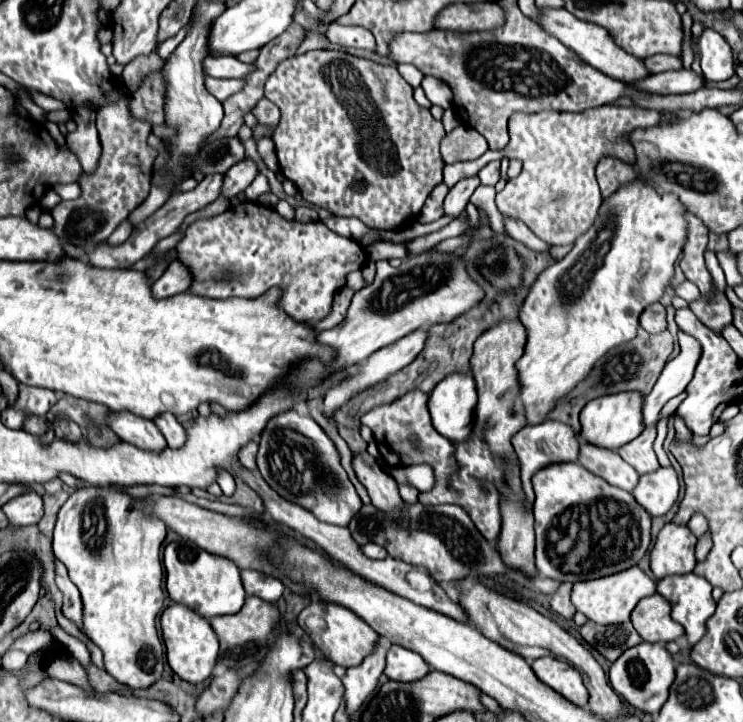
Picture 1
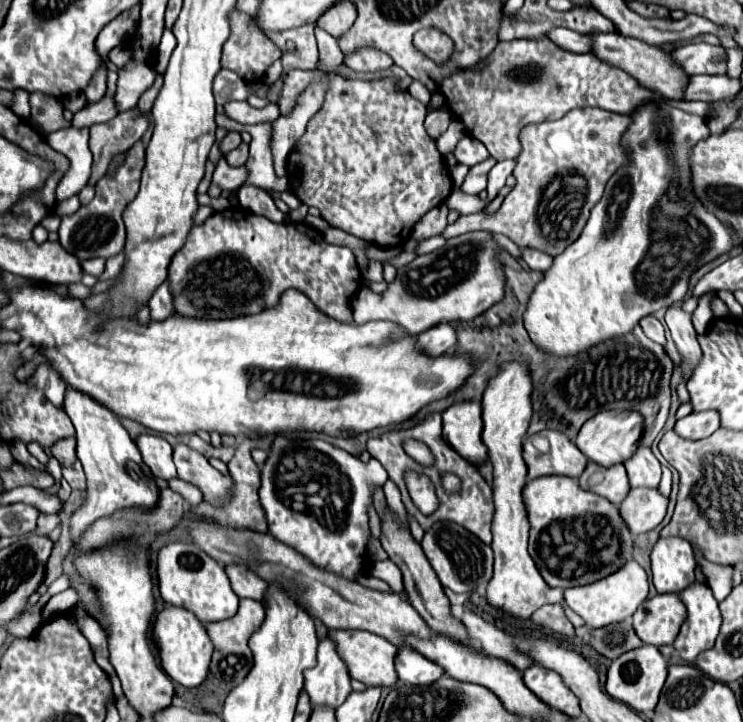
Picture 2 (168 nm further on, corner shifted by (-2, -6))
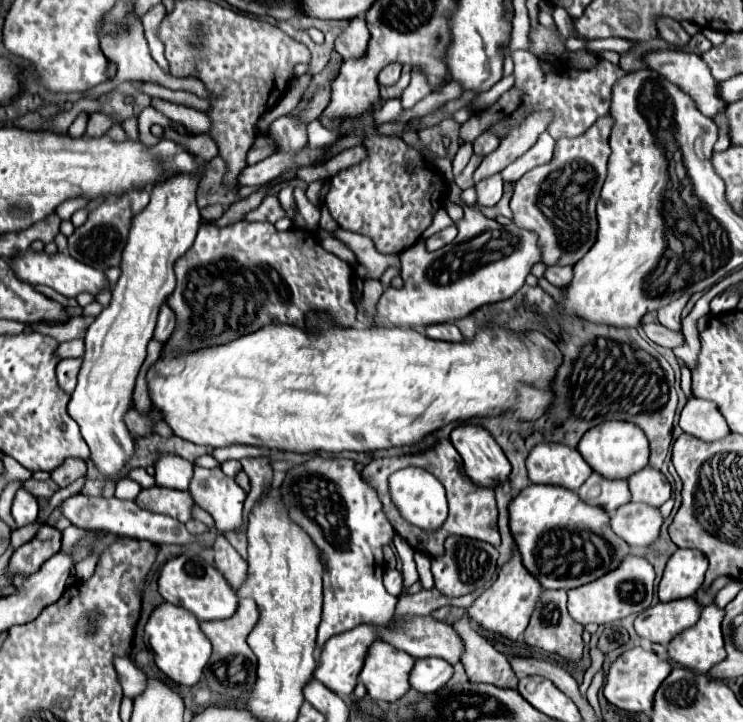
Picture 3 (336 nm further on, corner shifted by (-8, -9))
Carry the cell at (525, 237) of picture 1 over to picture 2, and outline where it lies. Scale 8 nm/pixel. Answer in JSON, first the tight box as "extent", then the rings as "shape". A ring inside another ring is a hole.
{"extent":[521,246,553,272],"shape":[[[525,246],[521,248],[521,258],[527,262],[531,270],[541,270],[541,272],[547,272],[553,264],[553,256],[535,248],[525,248]]]}

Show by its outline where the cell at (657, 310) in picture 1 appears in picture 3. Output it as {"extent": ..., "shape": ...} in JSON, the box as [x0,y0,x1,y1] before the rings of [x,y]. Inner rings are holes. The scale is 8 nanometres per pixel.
{"extent":[645,323,685,349],"shape":[[[651,323],[651,325],[645,325],[645,333],[651,341],[655,341],[657,345],[661,347],[669,347],[669,349],[675,349],[679,345],[685,343],[685,337],[681,331],[671,331],[671,329],[665,329],[661,327],[659,323]]]}

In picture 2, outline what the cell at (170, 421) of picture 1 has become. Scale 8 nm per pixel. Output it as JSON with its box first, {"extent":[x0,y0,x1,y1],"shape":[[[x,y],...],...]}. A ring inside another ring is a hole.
{"extent":[173,444,231,504],"shape":[[[175,444],[173,460],[177,466],[177,476],[195,484],[203,492],[205,502],[219,504],[223,498],[227,498],[227,490],[231,490],[231,476],[219,474],[203,454],[189,448],[187,444]]]}

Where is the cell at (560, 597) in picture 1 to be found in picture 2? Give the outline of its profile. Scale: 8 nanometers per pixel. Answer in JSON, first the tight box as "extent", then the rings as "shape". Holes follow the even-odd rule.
{"extent":[531,604,575,638],"shape":[[[545,604],[531,618],[533,618],[533,622],[537,622],[537,624],[541,624],[545,628],[551,628],[553,632],[565,634],[569,638],[575,636],[573,624],[567,620],[567,616],[563,614],[563,608],[559,604]]]}

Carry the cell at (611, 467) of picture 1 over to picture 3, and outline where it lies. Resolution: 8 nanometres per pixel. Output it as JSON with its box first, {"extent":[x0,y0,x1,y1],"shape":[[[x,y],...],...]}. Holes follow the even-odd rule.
{"extent":[577,473,629,515],"shape":[[[593,473],[577,491],[581,501],[587,501],[589,505],[597,505],[605,509],[609,515],[617,511],[617,507],[629,503],[629,487],[627,481],[609,481],[601,475]]]}

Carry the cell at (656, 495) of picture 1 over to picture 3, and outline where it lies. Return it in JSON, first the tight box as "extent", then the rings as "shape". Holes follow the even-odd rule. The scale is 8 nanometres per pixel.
{"extent":[611,503,663,547],"shape":[[[625,503],[611,515],[611,529],[625,543],[637,547],[649,547],[657,541],[663,525],[659,509],[649,509],[649,505]]]}

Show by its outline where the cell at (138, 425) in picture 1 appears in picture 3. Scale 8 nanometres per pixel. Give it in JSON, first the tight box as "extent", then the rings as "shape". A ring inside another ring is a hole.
{"extent":[155,455,193,491],"shape":[[[161,455],[155,463],[155,485],[187,491],[193,477],[193,463],[177,455]]]}

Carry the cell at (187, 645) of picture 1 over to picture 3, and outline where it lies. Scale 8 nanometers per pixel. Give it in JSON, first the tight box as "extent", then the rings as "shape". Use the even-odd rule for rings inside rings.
{"extent":[145,603,211,685],"shape":[[[171,603],[157,605],[145,625],[145,637],[151,647],[155,665],[171,681],[179,685],[195,685],[201,679],[201,673],[211,657],[211,645],[209,645],[209,639],[201,633],[199,621],[187,609],[175,607]]]}

